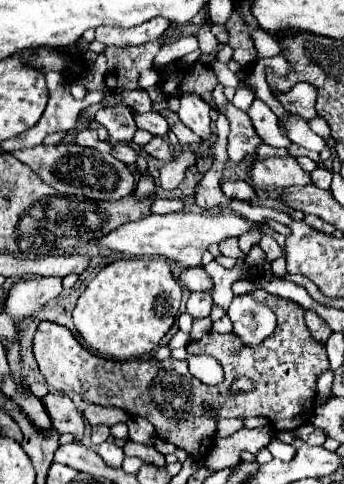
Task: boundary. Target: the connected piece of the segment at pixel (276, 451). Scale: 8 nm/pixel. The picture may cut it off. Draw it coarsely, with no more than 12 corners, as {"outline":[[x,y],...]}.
{"outline":[[277,439],[267,445],[275,459],[289,461],[295,445],[285,445]]}

